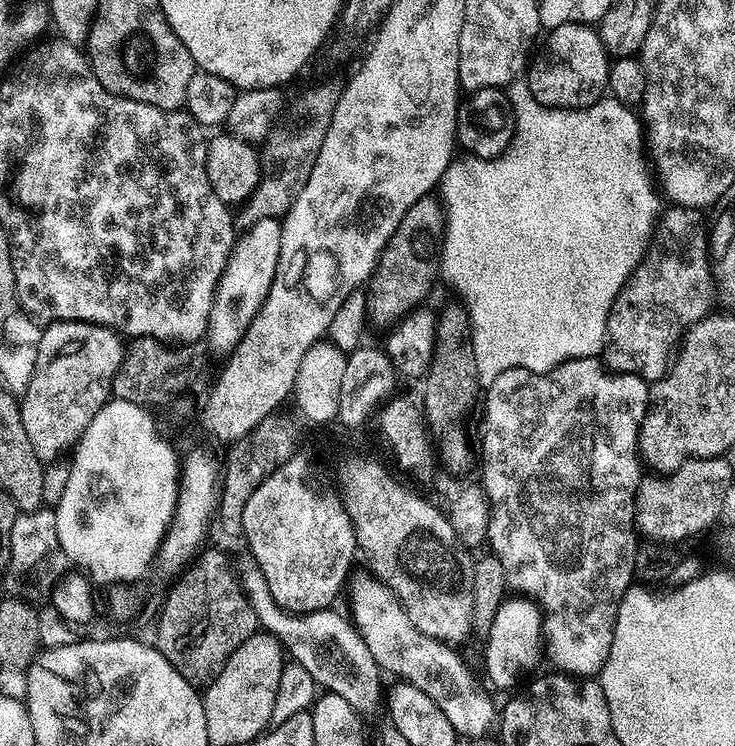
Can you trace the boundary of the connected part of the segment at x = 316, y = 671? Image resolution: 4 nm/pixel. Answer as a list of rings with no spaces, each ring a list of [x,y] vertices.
[[[244,554],[240,564],[238,560],[238,575],[244,596],[254,610],[257,625],[275,636],[287,655],[304,667],[321,689],[341,695],[361,714],[367,714],[379,704],[383,671],[355,624],[343,611],[340,613],[333,607],[303,614],[286,611],[274,602],[270,586],[266,583],[266,574],[262,574],[262,566],[258,566],[251,554]]]

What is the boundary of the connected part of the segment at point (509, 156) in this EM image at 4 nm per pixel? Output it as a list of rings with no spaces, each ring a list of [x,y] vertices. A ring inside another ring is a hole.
[[[523,79],[512,81],[506,91],[508,100],[512,103],[514,121],[511,143],[500,156],[495,156],[492,160],[479,160],[471,154],[461,155],[461,160],[460,157],[453,159],[438,185],[445,221],[444,238],[438,254],[438,272],[441,281],[452,288],[468,313],[476,376],[484,386],[492,384],[494,378],[506,370],[525,368],[531,372],[549,372],[568,360],[581,360],[584,356],[599,357],[608,335],[608,315],[612,304],[624,289],[624,284],[632,277],[632,272],[640,265],[662,208],[649,165],[642,155],[642,120],[637,113],[636,116],[632,113],[635,111],[629,105],[611,98],[601,98],[588,108],[547,108],[538,102],[538,98],[534,98]]]

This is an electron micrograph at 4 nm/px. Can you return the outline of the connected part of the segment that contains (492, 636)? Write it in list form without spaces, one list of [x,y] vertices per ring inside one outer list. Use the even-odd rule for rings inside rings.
[[[527,598],[505,599],[486,631],[484,666],[489,680],[498,688],[515,689],[520,678],[526,675],[542,656],[543,617],[535,603]]]

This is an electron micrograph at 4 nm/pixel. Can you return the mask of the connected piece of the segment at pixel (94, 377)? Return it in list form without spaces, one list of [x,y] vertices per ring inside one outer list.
[[[57,319],[45,328],[35,341],[37,362],[19,403],[34,454],[40,461],[51,462],[75,445],[94,414],[110,399],[112,380],[123,362],[126,344],[111,328],[81,320]]]

